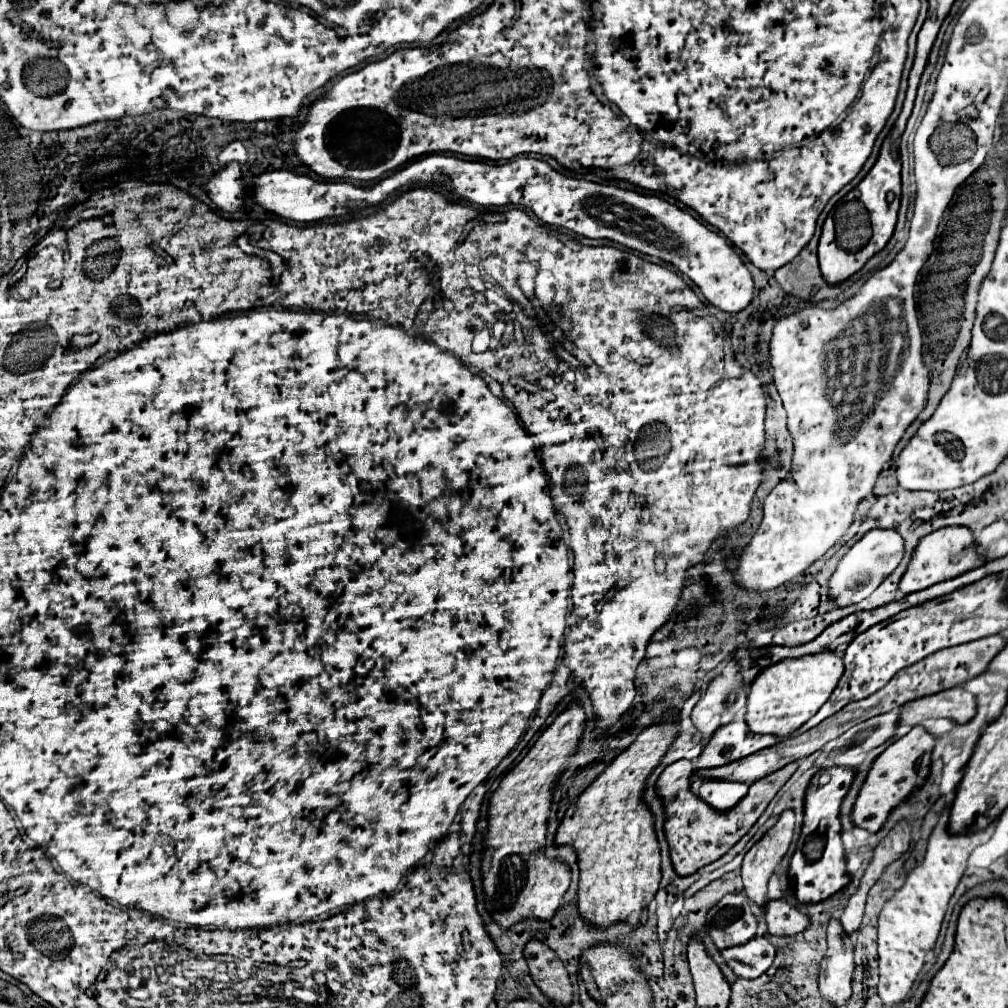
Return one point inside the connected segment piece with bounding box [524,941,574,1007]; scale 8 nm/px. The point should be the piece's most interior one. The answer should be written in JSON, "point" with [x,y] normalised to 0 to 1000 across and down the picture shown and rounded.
{"point":[542,961]}

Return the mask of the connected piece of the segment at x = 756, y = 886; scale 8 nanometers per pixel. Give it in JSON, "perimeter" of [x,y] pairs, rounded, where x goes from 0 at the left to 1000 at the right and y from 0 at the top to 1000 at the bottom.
{"perimeter":[[[778,805],[772,816],[740,846],[736,856],[736,874],[740,888],[756,902],[762,894],[762,872],[768,868],[780,848],[788,824],[788,807]]]}

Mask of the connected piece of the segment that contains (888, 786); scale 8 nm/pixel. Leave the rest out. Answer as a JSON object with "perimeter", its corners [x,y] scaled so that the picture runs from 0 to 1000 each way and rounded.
{"perimeter":[[[909,719],[901,729],[897,729],[889,737],[881,739],[879,745],[867,755],[867,759],[853,783],[853,789],[851,789],[847,805],[845,805],[845,814],[851,820],[869,826],[881,813],[883,805],[889,799],[893,799],[895,795],[899,795],[911,781],[915,781],[915,775],[919,775],[919,771],[923,769],[923,749],[925,749],[927,739],[929,739],[927,731],[923,727],[919,727],[919,723],[915,719]]]}

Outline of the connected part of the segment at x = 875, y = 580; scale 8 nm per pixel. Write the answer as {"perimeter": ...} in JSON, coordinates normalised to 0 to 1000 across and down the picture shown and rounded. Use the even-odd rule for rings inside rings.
{"perimeter":[[[863,525],[853,537],[849,537],[835,557],[831,559],[829,566],[821,576],[821,594],[827,596],[827,602],[841,602],[859,594],[895,557],[897,539],[895,533],[887,525]]]}

